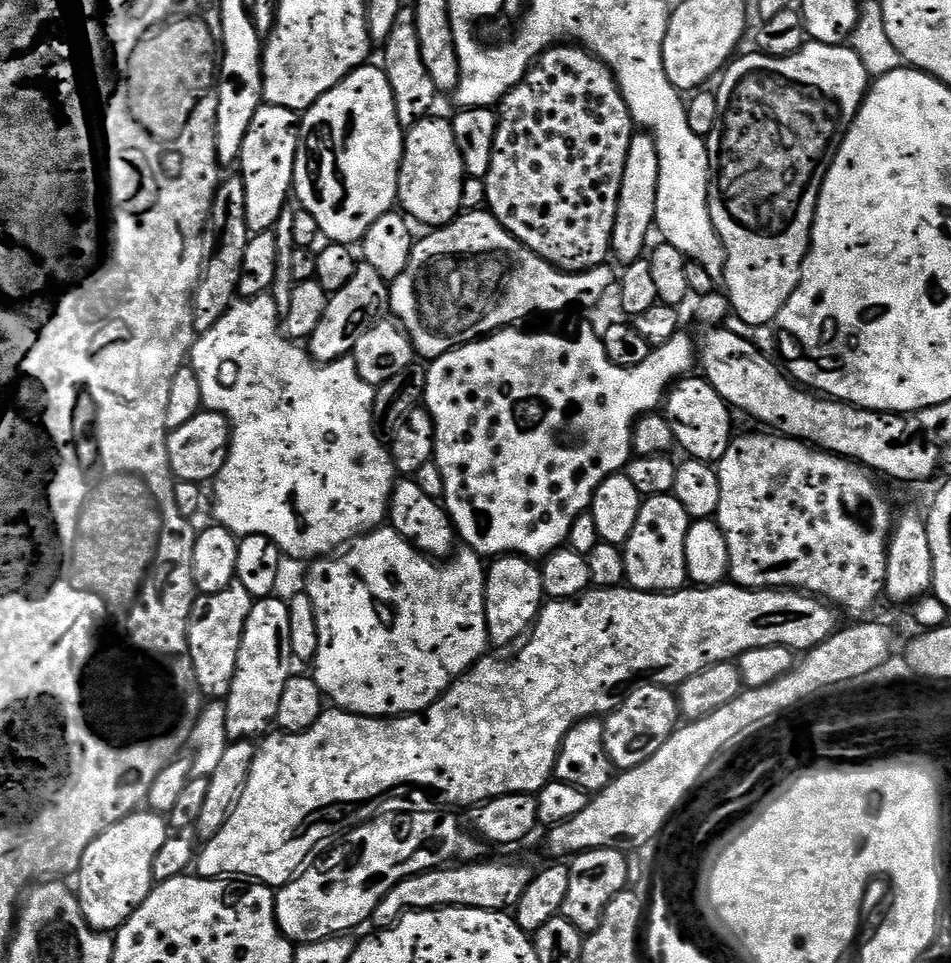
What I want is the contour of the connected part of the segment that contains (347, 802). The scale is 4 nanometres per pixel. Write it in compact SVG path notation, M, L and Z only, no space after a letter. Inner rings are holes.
M725 582L711 586L685 586L678 592L639 592L637 588L621 586L618 588L597 588L577 596L575 600L548 600L540 610L532 631L519 645L520 653L513 660L499 660L493 654L485 654L468 669L462 676L457 676L447 688L443 696L428 707L424 712L414 712L411 716L393 716L381 718L379 716L359 716L353 712L343 710L325 710L321 712L318 722L310 726L305 732L273 731L259 741L256 757L250 766L250 774L238 802L232 813L226 818L222 830L214 834L199 849L194 861L194 872L197 876L205 876L207 880L221 878L255 878L273 890L279 890L289 884L294 877L309 863L312 851L319 844L327 842L331 836L339 837L349 830L356 828L367 820L381 815L385 807L384 799L409 788L416 792L421 788L429 792L436 800L441 800L441 805L456 806L452 804L472 804L479 806L488 800L499 796L509 796L519 792L539 794L548 781L553 779L556 770L556 760L560 757L560 748L564 744L568 732L583 720L607 717L609 712L621 704L628 695L629 686L637 682L650 684L663 684L665 686L678 686L686 678L698 674L709 664L726 664L735 661L746 650L758 650L762 646L782 646L793 650L807 650L816 648L827 640L833 632L837 631L836 616L823 599L799 590L757 590L754 588L741 588L738 584Z

